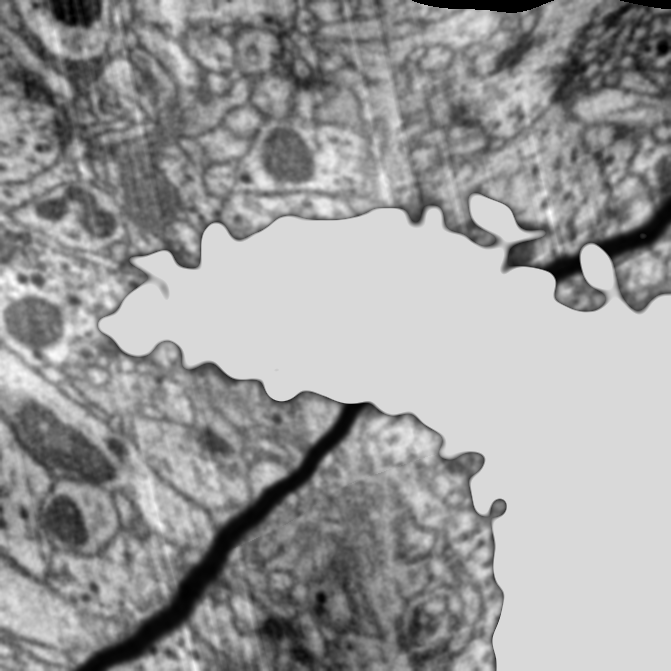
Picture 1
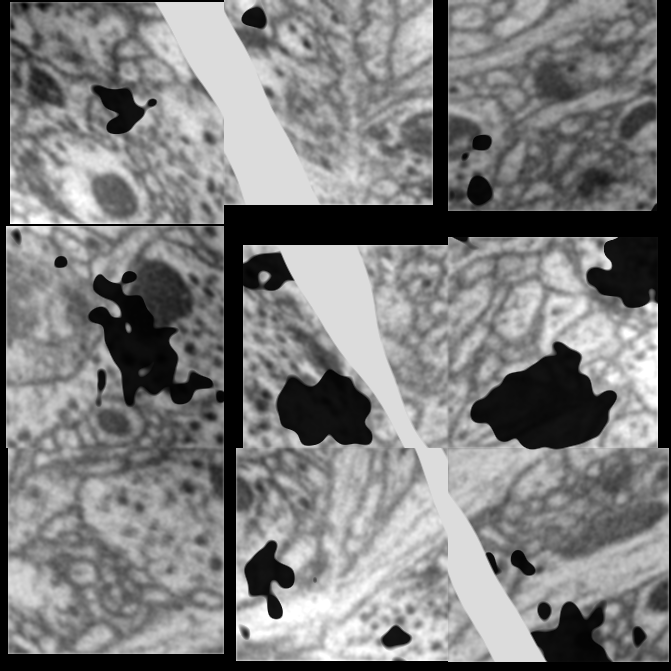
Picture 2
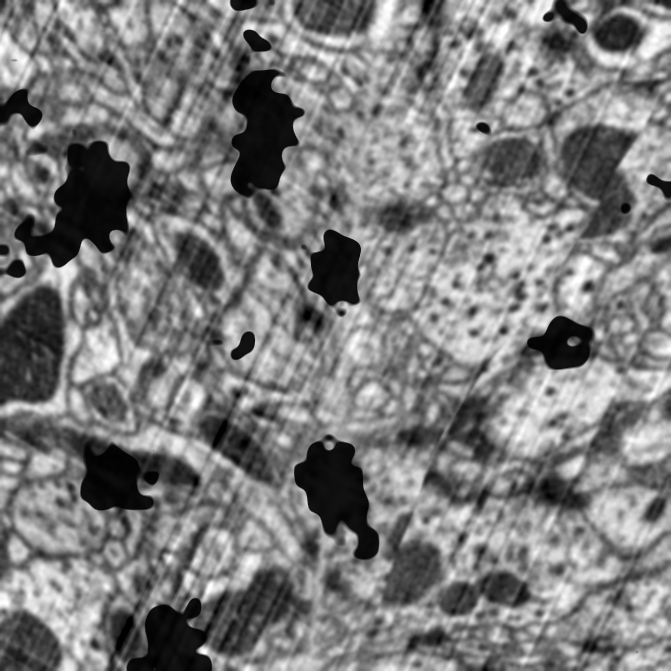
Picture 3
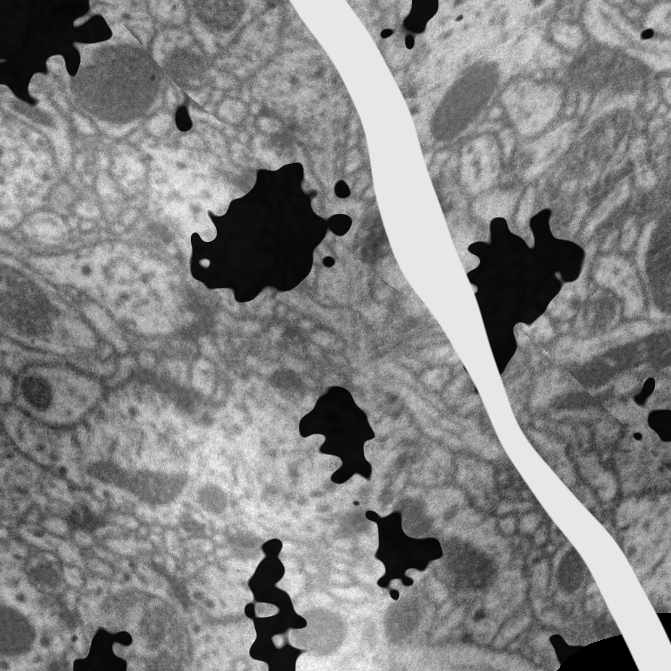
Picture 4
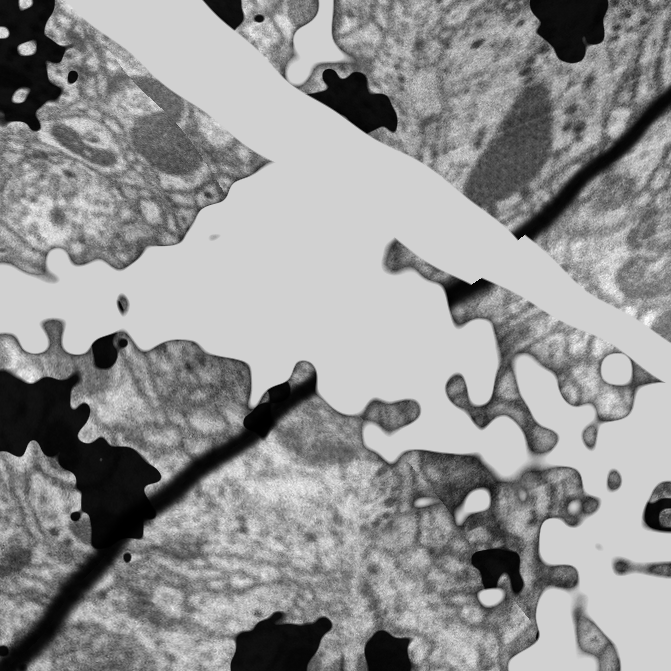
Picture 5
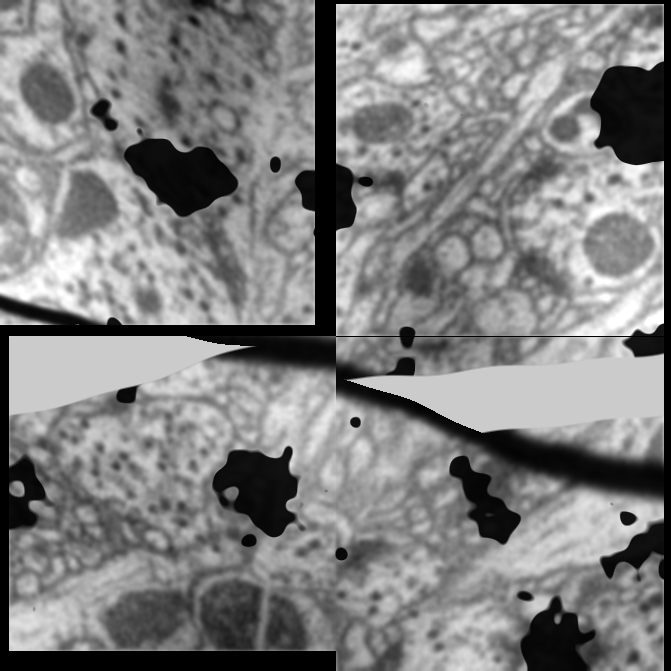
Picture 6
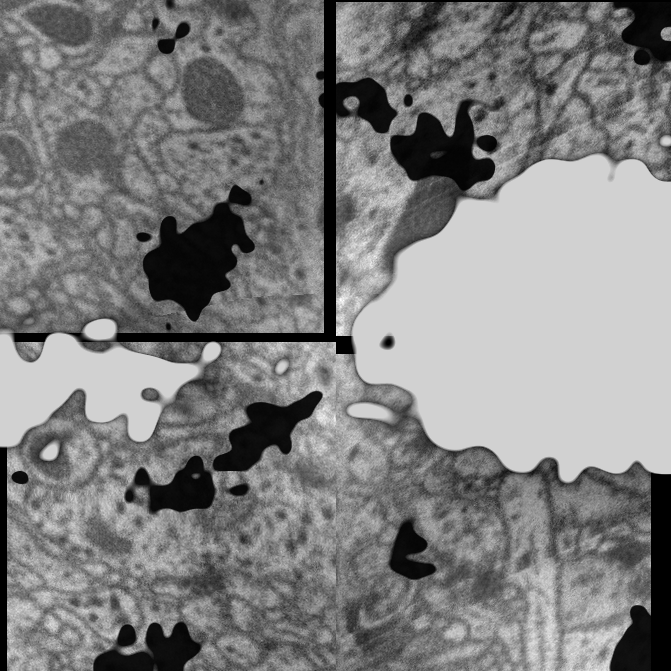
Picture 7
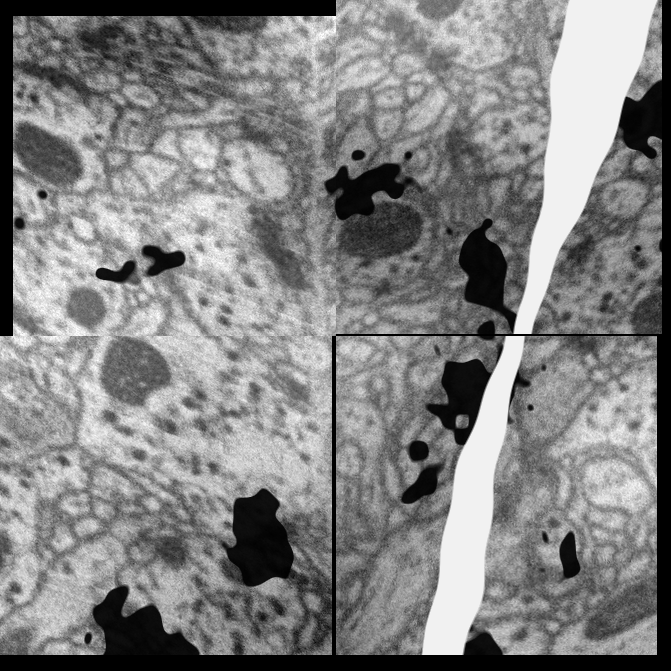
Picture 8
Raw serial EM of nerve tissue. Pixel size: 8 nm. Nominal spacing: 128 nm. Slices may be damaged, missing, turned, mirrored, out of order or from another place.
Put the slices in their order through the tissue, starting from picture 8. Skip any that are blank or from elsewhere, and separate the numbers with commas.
8, 2, 6, 1, 7, 5, 4, 3

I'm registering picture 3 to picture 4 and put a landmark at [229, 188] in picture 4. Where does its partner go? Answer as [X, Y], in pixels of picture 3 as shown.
[482, 257]

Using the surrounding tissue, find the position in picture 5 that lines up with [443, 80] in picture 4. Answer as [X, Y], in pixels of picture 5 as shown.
[487, 141]

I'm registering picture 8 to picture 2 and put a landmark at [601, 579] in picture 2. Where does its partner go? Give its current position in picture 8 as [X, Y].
[643, 650]

